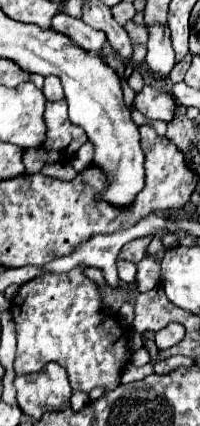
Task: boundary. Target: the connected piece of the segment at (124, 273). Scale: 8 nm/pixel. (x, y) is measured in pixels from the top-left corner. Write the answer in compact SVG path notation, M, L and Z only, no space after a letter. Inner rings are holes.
M121 261L119 263L119 279L123 285L131 287L135 283L135 265L129 261Z

